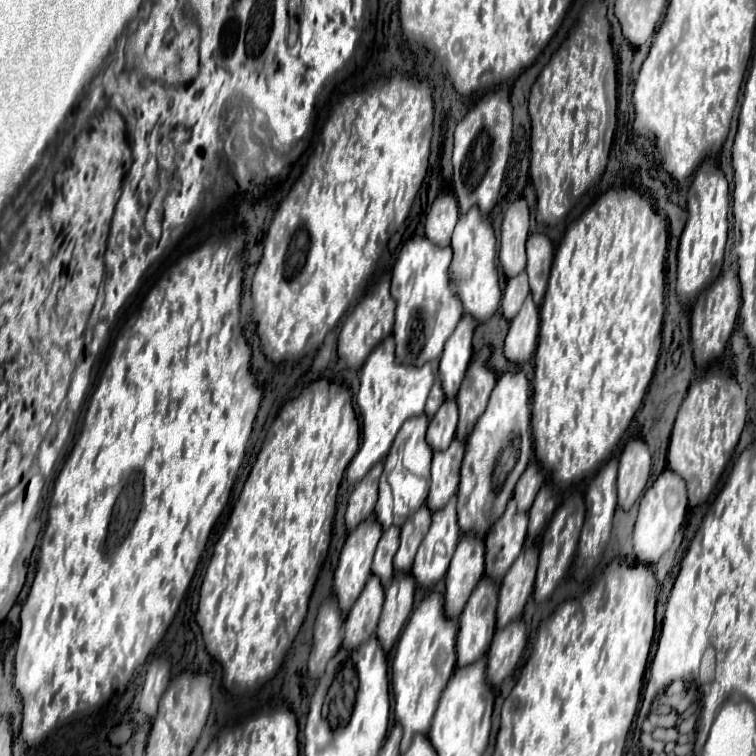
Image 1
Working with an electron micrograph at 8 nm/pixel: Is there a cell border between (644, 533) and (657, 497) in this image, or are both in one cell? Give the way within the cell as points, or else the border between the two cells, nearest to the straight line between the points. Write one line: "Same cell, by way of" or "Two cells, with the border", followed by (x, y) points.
Same cell, by way of (660, 516)

